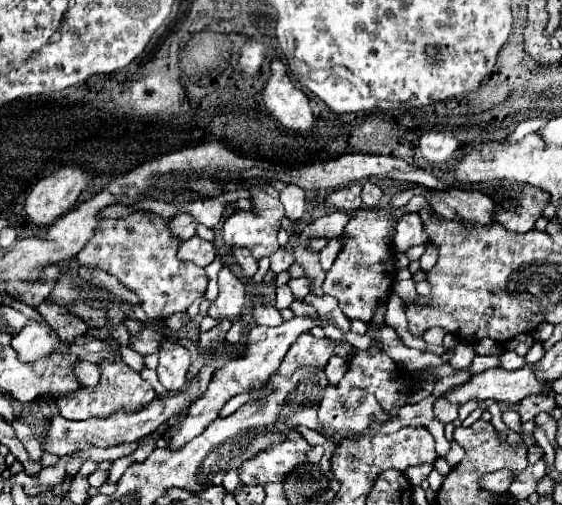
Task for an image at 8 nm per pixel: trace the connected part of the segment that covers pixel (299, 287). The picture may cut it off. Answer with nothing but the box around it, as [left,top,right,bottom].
[288,277,312,301]

